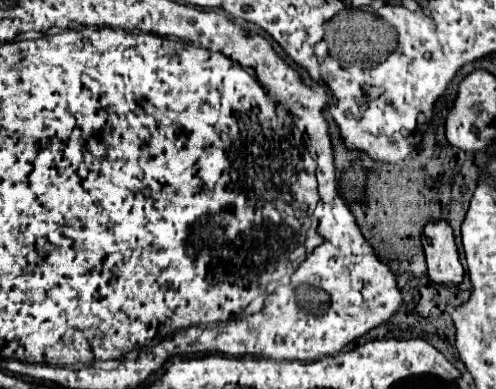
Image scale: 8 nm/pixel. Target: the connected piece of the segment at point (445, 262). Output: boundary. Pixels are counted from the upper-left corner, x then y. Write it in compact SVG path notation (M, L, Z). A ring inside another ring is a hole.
M432 220L422 230L422 246L428 262L428 276L438 284L458 284L464 268L458 260L454 232L446 220Z

